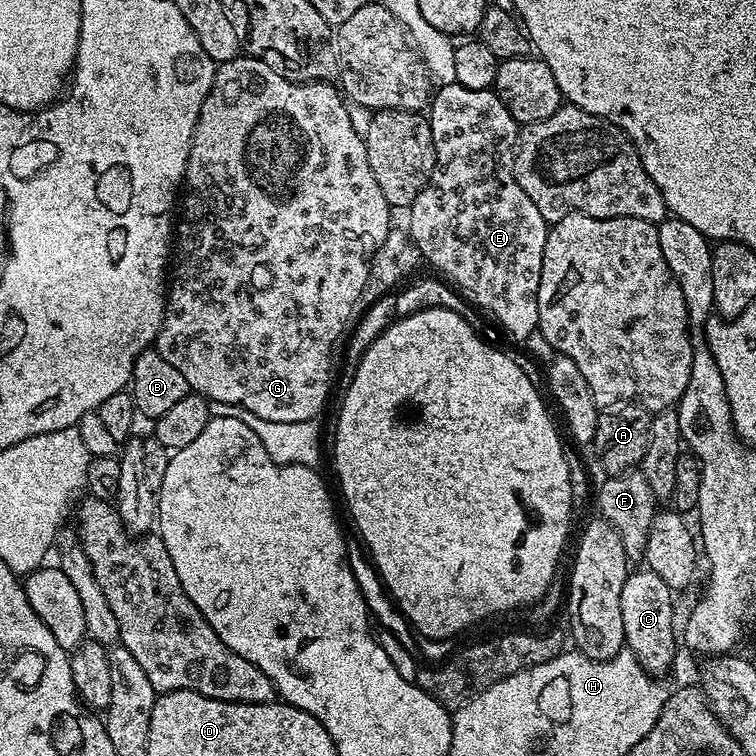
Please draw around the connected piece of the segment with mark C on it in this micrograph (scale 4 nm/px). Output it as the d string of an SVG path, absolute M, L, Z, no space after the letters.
M647 570L629 571L622 586L622 630L627 651L638 658L638 662L652 676L663 677L663 672L676 660L678 648L678 620L672 605L674 590L658 578L658 574Z

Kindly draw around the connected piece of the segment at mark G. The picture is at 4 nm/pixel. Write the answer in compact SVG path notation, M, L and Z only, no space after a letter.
M241 54L235 60L228 60L226 63L219 65L214 78L214 86L210 90L210 94L206 98L206 102L202 102L202 110L198 114L198 122L196 129L192 135L192 145L190 146L190 158L186 162L186 174L184 175L184 183L182 185L182 208L184 204L184 217L178 220L178 235L175 237L174 244L184 256L175 257L174 268L176 264L176 281L169 283L166 288L166 299L164 301L164 321L160 327L160 333L156 335L155 349L162 354L162 358L166 358L166 362L170 362L170 366L175 366L182 373L182 378L186 378L189 389L195 395L204 397L205 400L212 404L229 404L230 406L238 406L250 410L250 414L258 414L258 418L266 418L270 422L306 422L307 420L317 419L324 408L324 403L328 400L328 371L331 370L332 364L328 361L328 355L332 352L332 347L336 344L336 339L340 335L345 335L346 329L349 327L348 319L352 316L352 311L358 308L360 304L360 295L366 286L366 278L368 277L368 264L372 261L372 256L378 250L378 246L382 246L382 238L386 238L386 234L390 230L388 224L388 215L390 209L386 198L382 198L382 190L378 187L378 182L374 182L374 174L370 170L370 162L368 161L368 151L364 145L364 138L354 130L353 123L347 114L347 103L345 97L341 95L335 87L328 82L297 82L282 78L282 74L278 74L274 70L270 70L270 66L266 66L266 62L255 60L253 56Z

